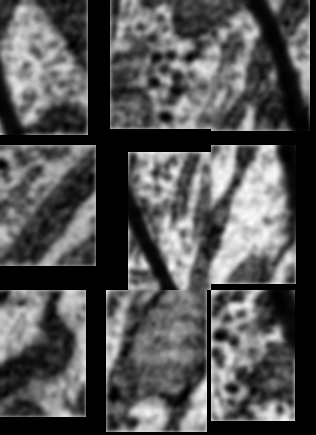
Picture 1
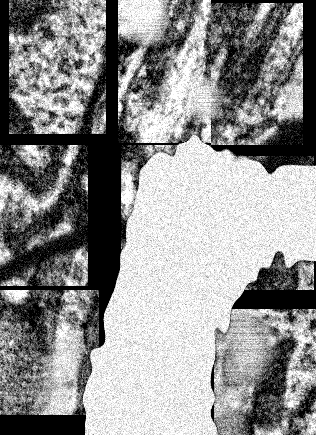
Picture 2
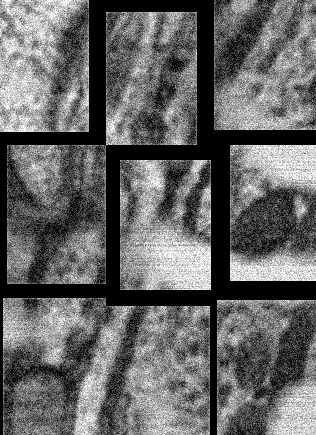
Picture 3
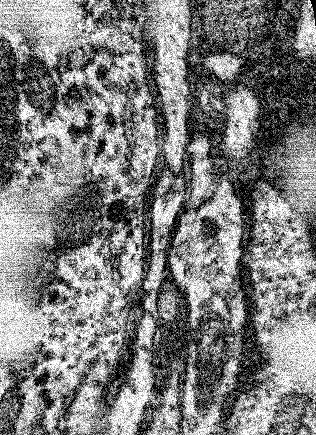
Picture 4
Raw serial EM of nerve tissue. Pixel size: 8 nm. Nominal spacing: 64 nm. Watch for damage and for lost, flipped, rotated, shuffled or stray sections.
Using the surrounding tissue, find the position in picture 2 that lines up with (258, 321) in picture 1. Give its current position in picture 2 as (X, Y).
(275, 387)

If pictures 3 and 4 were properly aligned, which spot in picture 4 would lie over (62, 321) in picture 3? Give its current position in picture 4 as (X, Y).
(236, 102)

